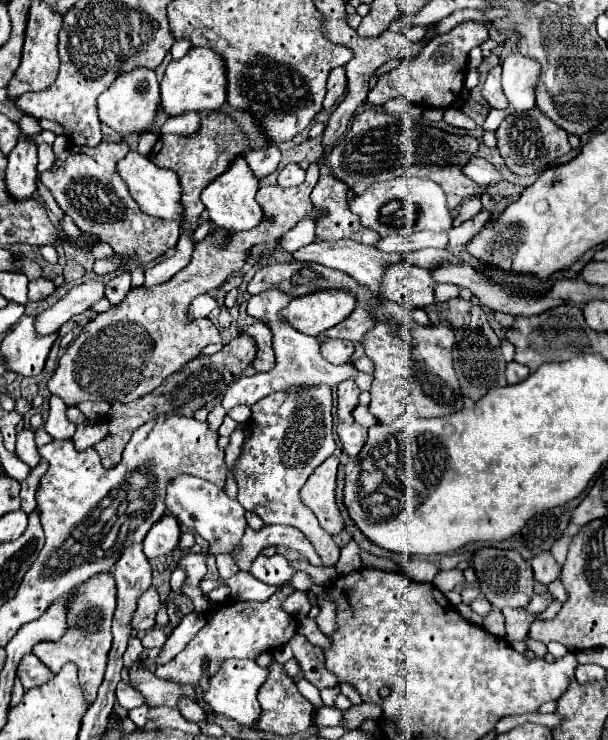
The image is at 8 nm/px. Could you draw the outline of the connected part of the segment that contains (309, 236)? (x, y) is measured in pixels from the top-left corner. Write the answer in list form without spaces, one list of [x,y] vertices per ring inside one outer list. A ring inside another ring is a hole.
[[[301,221],[279,239],[279,245],[285,251],[293,253],[293,251],[297,251],[297,249],[301,249],[313,241],[315,241],[315,223],[313,221]]]

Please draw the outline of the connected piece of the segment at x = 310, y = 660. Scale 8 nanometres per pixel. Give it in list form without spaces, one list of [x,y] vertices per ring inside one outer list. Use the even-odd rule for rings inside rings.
[[[299,633],[293,635],[287,645],[291,647],[293,657],[297,659],[299,667],[301,667],[301,677],[303,679],[313,683],[317,689],[325,689],[325,687],[335,687],[337,685],[337,677],[323,667],[323,653],[321,653],[319,647],[313,647]]]

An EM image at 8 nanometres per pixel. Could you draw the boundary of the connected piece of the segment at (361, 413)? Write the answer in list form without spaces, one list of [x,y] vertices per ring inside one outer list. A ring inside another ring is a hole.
[[[357,405],[355,411],[353,411],[353,417],[355,417],[355,421],[357,421],[359,425],[363,425],[363,427],[371,427],[371,425],[377,423],[377,419],[369,413],[368,406]]]

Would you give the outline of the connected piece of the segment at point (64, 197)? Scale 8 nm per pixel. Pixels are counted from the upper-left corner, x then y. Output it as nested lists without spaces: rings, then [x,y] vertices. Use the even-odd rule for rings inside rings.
[[[103,141],[99,147],[85,147],[71,143],[55,161],[55,165],[41,173],[39,179],[51,191],[57,205],[69,215],[75,225],[95,237],[109,243],[117,255],[135,257],[137,263],[149,263],[165,255],[179,241],[179,221],[165,221],[139,211],[131,199],[125,181],[117,173],[117,161],[129,153],[125,143]]]

